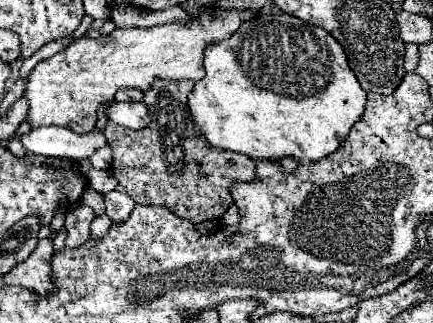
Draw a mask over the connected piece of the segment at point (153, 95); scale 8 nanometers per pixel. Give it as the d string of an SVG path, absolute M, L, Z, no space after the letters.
M156 81L152 89L144 95L144 103L150 107L152 123L150 127L142 131L122 129L120 125L114 125L112 121L106 123L106 139L112 147L112 175L118 179L116 191L128 193L136 204L158 205L170 209L174 215L188 219L190 223L202 223L222 217L222 213L230 207L232 195L230 187L238 181L256 181L256 163L248 157L238 157L238 153L214 149L204 133L194 123L190 111L188 111L188 95L192 91L192 81Z

